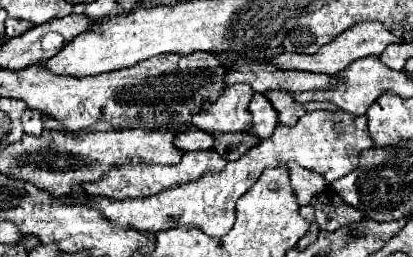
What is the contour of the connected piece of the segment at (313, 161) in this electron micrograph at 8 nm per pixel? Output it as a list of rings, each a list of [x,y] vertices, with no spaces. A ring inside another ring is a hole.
[[[317,110],[301,116],[293,128],[277,124],[271,138],[261,140],[237,162],[227,162],[227,166],[217,172],[205,172],[199,180],[189,184],[167,188],[149,198],[111,200],[103,196],[85,196],[79,198],[79,202],[99,208],[113,224],[133,226],[149,234],[169,230],[179,224],[197,224],[207,236],[225,236],[235,222],[235,202],[259,180],[265,166],[285,166],[287,162],[297,162],[313,172],[319,172],[327,182],[333,182],[357,166],[359,152],[365,148],[373,148],[365,116]]]

